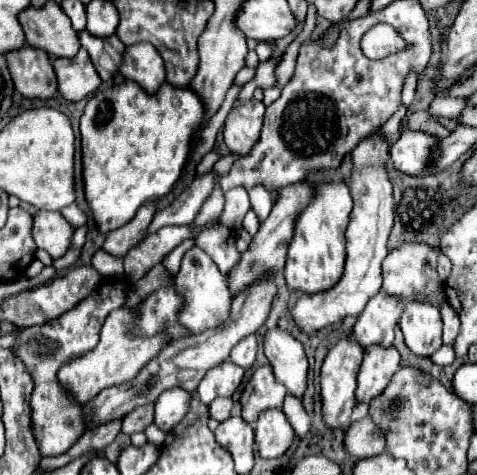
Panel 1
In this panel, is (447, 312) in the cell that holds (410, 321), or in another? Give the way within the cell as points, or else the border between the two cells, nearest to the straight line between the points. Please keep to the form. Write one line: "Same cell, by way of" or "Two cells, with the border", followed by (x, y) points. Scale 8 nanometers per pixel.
Two cells, with the border (439, 308), (441, 318), (443, 321), (443, 344)

